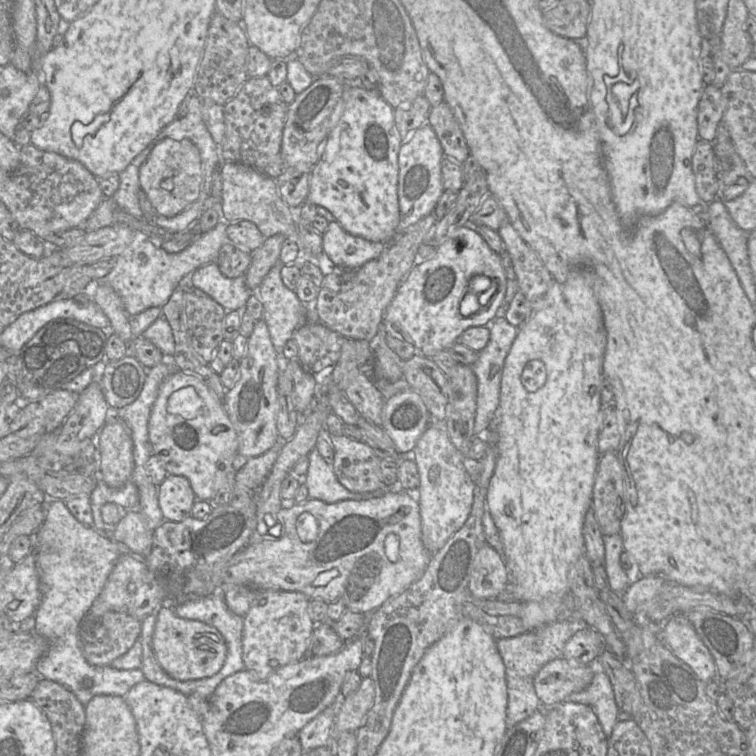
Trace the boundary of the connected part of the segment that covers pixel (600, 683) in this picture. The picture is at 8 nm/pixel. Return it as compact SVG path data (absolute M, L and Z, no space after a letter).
M597 661L589 664L594 670L594 676L589 686L572 693L566 701L589 706L598 718L598 721L607 739L611 736L617 722L619 708L615 701L612 684L606 673L598 666Z

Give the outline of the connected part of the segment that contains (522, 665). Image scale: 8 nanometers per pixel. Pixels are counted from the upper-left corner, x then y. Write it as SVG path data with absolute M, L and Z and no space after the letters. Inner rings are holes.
M578 617L554 622L538 630L529 631L512 637L497 639L496 645L505 667L507 684L506 727L510 728L525 720L543 704L536 696L534 678L548 662L561 658L564 647L569 639L582 628L587 627Z

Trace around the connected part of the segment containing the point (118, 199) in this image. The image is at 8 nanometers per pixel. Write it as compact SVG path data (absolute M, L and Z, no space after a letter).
M150 144L129 165L119 173L120 185L112 196L118 208L124 210L136 219L145 219L139 206L139 191L142 190L139 181L139 169L147 159L154 144Z

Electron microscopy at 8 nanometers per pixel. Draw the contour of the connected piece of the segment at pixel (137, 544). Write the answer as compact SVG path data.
M127 509L110 533L110 537L124 543L129 549L146 557L152 548L154 531L149 529L138 509Z

